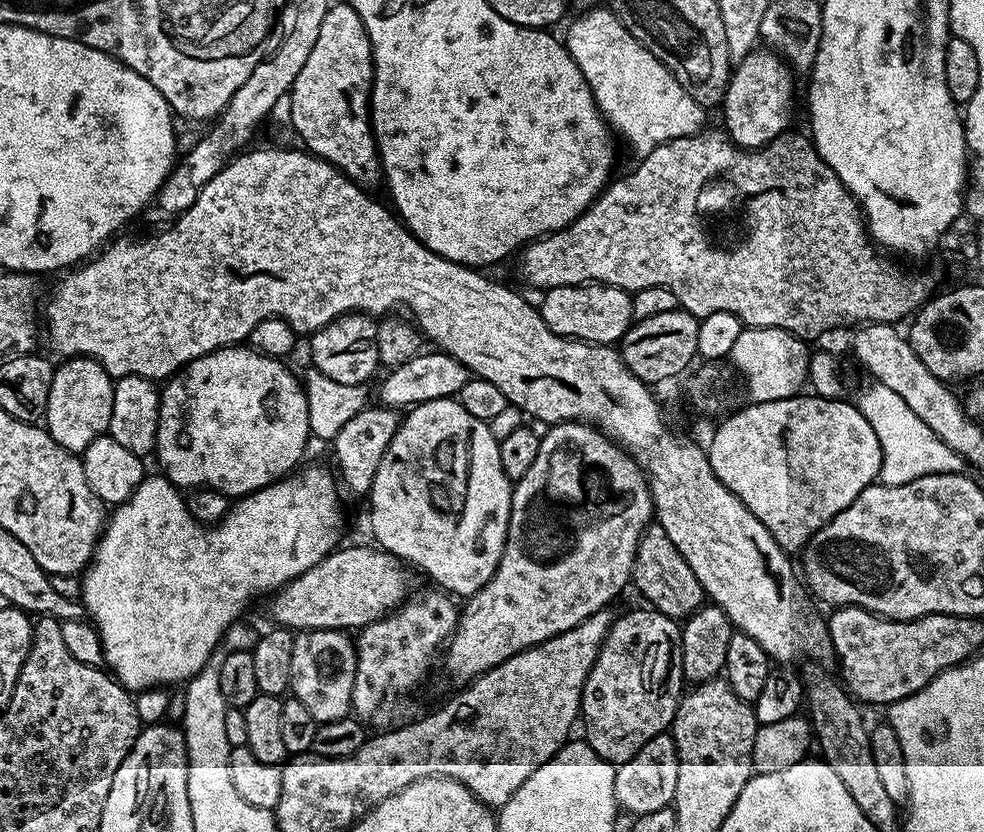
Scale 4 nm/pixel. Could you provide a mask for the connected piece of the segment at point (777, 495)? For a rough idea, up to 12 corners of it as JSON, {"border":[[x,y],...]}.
{"border":[[847,399],[748,402],[712,473],[799,553],[882,446]]}

